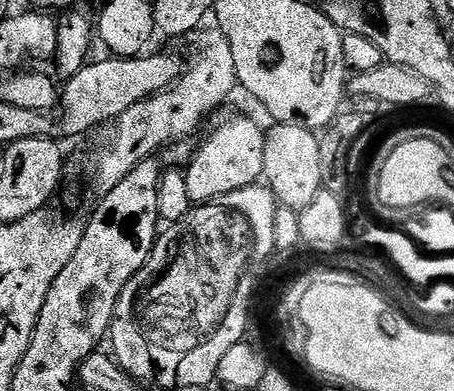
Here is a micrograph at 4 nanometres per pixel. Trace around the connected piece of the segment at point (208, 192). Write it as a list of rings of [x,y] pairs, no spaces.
[[[233,119],[215,128],[187,164],[185,180],[190,204],[209,203],[237,189],[254,186],[265,174],[264,148],[265,131],[253,119]]]

